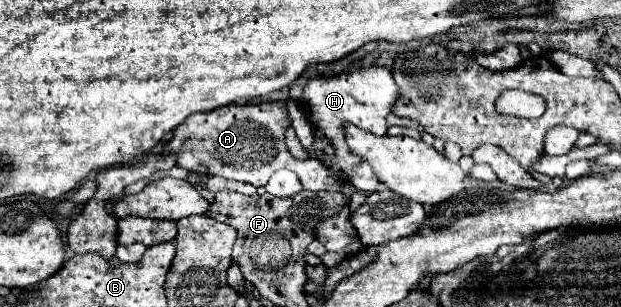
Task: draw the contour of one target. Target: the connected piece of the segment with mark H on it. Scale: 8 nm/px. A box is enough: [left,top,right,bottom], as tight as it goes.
[302,67,400,181]

